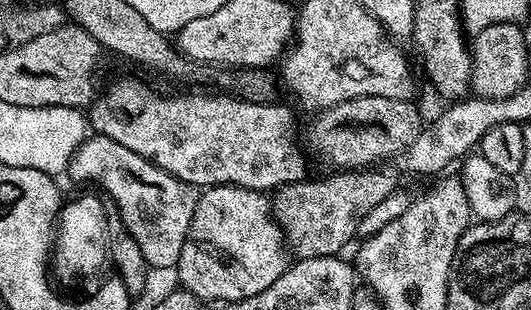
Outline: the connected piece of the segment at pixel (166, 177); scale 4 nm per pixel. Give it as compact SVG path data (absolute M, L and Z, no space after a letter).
M96 134L90 135L75 150L67 172L77 180L98 184L100 191L110 196L131 238L139 242L139 250L143 250L150 269L176 269L197 205L199 192L194 185L164 172L158 164L135 154L135 150L127 150L127 146L119 146L119 142Z

